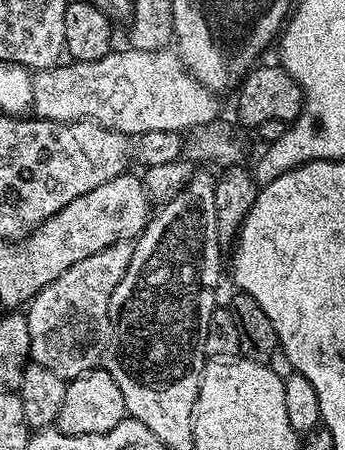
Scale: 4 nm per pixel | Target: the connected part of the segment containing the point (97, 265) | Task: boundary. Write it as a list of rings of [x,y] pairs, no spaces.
[[[128,241],[110,245],[94,257],[86,257],[86,261],[70,265],[62,277],[32,298],[26,307],[31,362],[46,365],[46,369],[69,381],[101,366],[112,337],[110,297],[130,265],[132,249]]]

